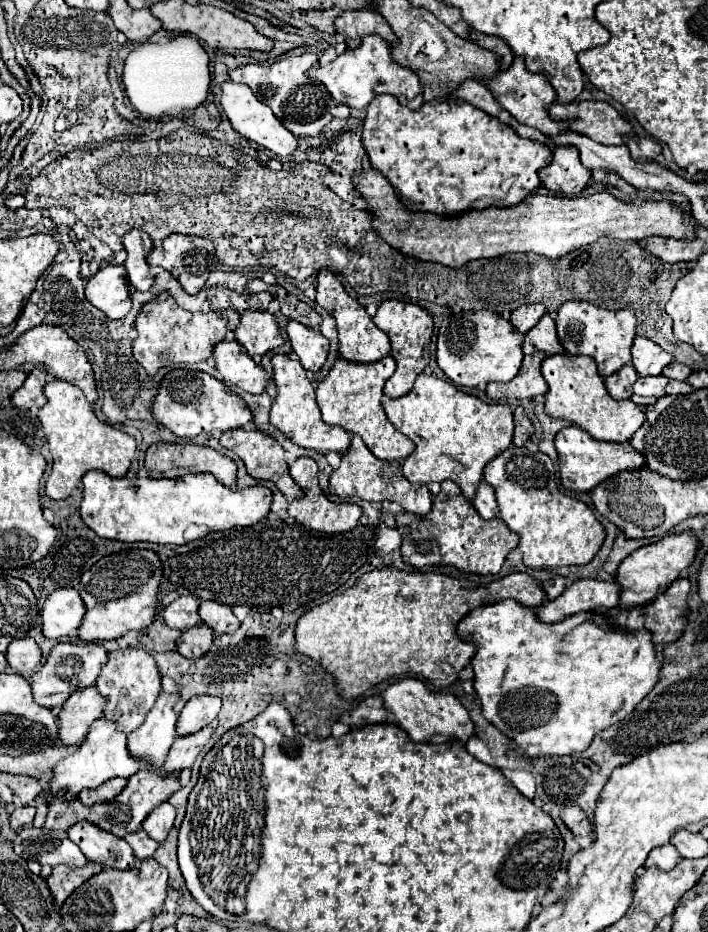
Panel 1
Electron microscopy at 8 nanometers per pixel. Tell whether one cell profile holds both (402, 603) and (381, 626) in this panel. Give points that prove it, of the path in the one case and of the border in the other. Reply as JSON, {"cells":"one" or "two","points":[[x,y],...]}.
{"cells":"one","points":[[384,627]]}

